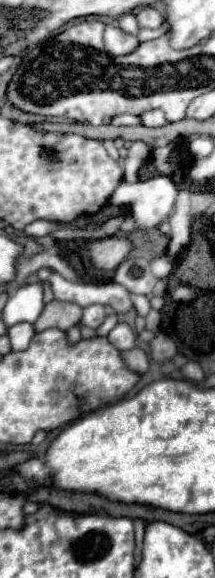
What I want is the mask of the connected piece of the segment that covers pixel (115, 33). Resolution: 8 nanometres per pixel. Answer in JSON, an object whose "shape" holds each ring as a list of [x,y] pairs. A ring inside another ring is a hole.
{"shape":[[[107,26],[105,28],[105,48],[113,56],[131,54],[137,46],[139,46],[137,36],[127,34],[127,32],[123,32],[121,28],[115,28],[115,26]]]}

